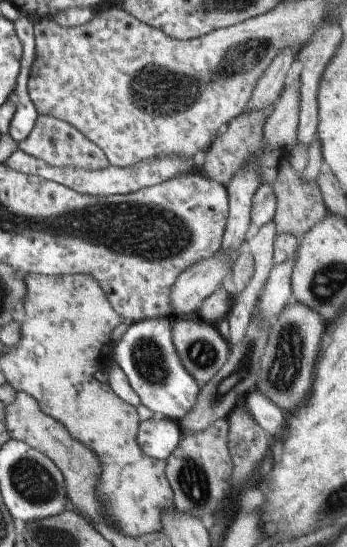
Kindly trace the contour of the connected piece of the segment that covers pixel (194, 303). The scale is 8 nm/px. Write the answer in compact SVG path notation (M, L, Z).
M218 249L208 259L182 271L170 291L173 318L198 312L200 305L220 289L223 279L232 272L235 258L239 254L239 249L232 255L220 253Z

